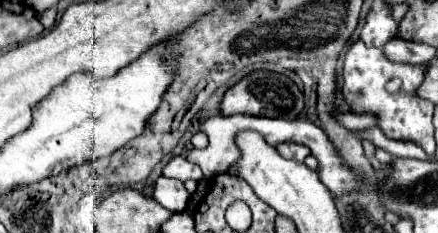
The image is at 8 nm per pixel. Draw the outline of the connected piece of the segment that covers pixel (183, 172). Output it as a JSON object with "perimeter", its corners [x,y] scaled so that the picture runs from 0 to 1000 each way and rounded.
{"perimeter":[[[420,661],[411,670],[397,670],[379,712],[374,712],[374,738],[370,738],[379,764],[402,764],[411,781],[425,781],[425,773],[447,773],[447,781],[461,781],[466,773],[466,747],[452,712],[438,712]]]}

